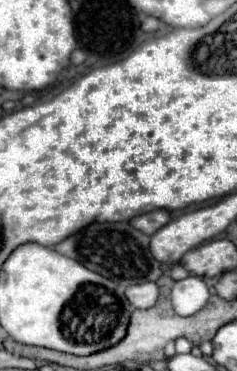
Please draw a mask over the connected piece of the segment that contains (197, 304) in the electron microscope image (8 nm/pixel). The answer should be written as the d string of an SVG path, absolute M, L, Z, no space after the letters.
M188 276L174 282L172 286L172 306L180 316L192 316L206 306L210 298L208 286L198 276Z

